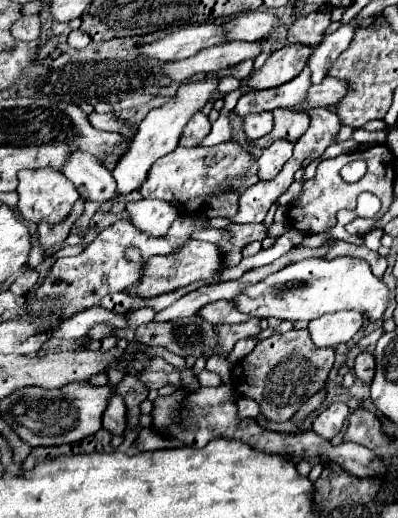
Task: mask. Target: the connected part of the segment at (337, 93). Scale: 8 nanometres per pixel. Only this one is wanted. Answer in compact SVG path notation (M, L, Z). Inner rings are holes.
M326 76L318 86L310 86L306 96L306 106L302 106L302 110L296 110L296 112L304 112L310 108L328 108L338 100L342 100L346 92L348 92L346 82Z

